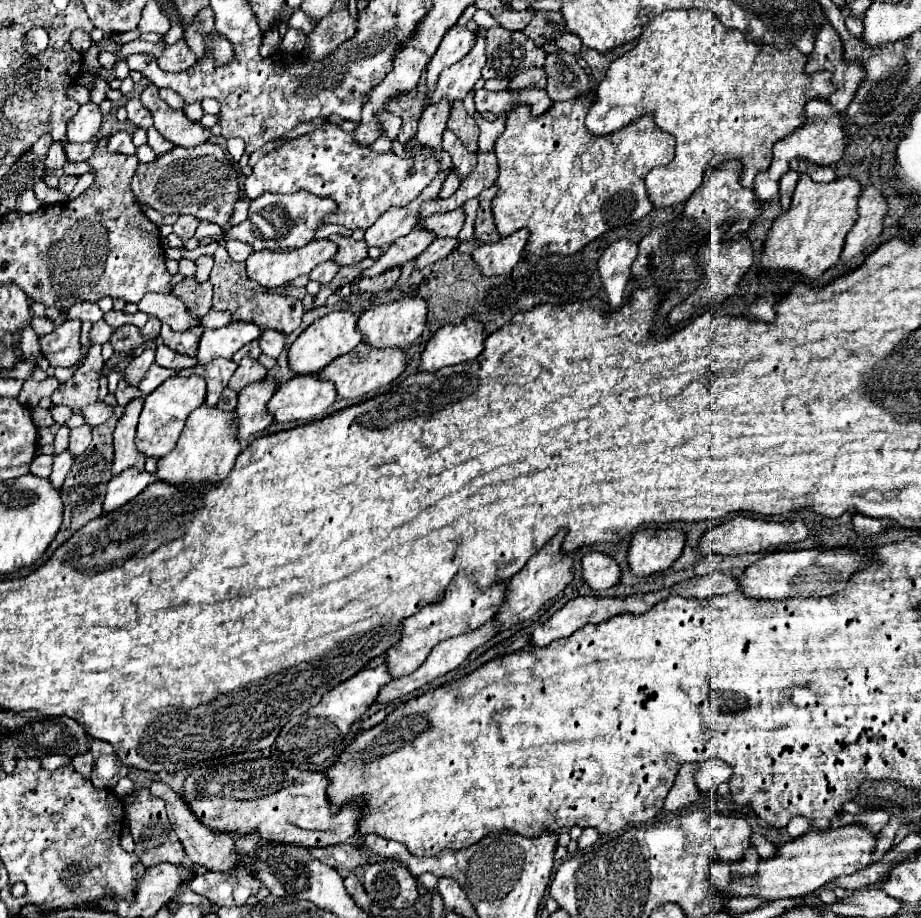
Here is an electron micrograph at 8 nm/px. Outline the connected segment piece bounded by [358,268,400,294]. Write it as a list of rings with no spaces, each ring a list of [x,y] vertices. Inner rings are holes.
[[[396,268],[392,272],[384,272],[384,276],[362,278],[362,280],[358,280],[358,288],[362,294],[378,294],[378,292],[392,288],[392,284],[398,280],[398,276],[400,276],[400,268]]]

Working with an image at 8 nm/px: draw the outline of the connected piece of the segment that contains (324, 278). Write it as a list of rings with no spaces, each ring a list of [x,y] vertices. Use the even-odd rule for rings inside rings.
[[[328,260],[328,262],[316,266],[316,268],[310,272],[310,280],[316,280],[316,282],[320,282],[320,284],[328,284],[328,282],[336,276],[338,270],[340,270],[340,266],[338,266],[334,260]]]

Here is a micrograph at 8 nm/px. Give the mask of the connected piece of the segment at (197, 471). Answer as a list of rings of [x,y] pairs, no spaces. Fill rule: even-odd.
[[[200,406],[196,408],[182,430],[182,436],[172,452],[158,458],[158,470],[154,472],[156,480],[164,480],[172,486],[184,484],[216,484],[224,480],[234,466],[236,456],[240,454],[240,442],[232,440],[232,412],[222,412],[218,408]]]

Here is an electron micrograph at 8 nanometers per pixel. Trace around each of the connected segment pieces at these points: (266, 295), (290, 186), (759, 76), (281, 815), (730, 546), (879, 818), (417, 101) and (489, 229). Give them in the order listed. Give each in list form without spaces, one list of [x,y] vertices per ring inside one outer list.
[[[218,248],[214,254],[214,268],[210,272],[210,284],[214,288],[214,298],[212,298],[212,308],[214,310],[228,310],[232,314],[232,320],[244,320],[244,322],[252,322],[260,328],[270,328],[270,330],[278,330],[282,334],[290,334],[294,332],[300,322],[302,322],[302,314],[304,314],[304,306],[298,298],[290,296],[290,294],[280,294],[280,292],[272,292],[268,288],[262,288],[260,284],[252,282],[246,276],[246,266],[244,262],[236,262],[228,256],[226,248]]]
[[[336,124],[304,134],[286,142],[280,150],[264,156],[254,166],[254,172],[244,182],[248,198],[256,198],[262,192],[288,194],[306,190],[316,196],[328,196],[336,200],[338,212],[326,216],[324,222],[346,226],[348,230],[372,226],[388,208],[406,206],[434,180],[440,164],[434,158],[416,156],[410,160],[398,158],[394,152],[376,154],[366,146],[360,146]]]
[[[664,10],[660,16],[654,16],[652,20],[648,20],[648,24],[642,28],[642,34],[636,42],[636,46],[626,52],[624,56],[616,58],[604,80],[600,82],[598,90],[596,90],[596,98],[588,110],[588,116],[586,116],[586,128],[592,136],[610,136],[622,128],[626,128],[630,122],[650,114],[654,118],[654,122],[658,124],[660,130],[672,134],[676,138],[676,156],[674,160],[664,166],[664,168],[654,168],[652,172],[648,172],[646,176],[646,192],[648,192],[648,200],[652,202],[654,208],[668,208],[668,206],[674,206],[674,204],[682,204],[690,198],[690,194],[700,186],[702,182],[702,176],[704,176],[704,170],[710,162],[710,158],[716,158],[718,162],[726,162],[726,160],[736,160],[742,164],[742,186],[744,188],[752,188],[754,184],[754,176],[760,172],[760,170],[766,170],[770,166],[770,160],[772,160],[772,146],[774,142],[778,142],[780,138],[784,138],[786,134],[790,134],[792,130],[800,128],[804,124],[804,104],[808,100],[814,100],[814,98],[820,98],[820,100],[826,100],[830,94],[832,94],[832,82],[830,82],[830,76],[828,72],[818,72],[814,76],[804,76],[804,64],[806,64],[808,56],[804,56],[800,50],[796,48],[788,48],[788,50],[778,50],[774,46],[762,46],[762,44],[752,44],[748,40],[744,40],[744,34],[742,32],[736,32],[736,30],[730,30],[726,28],[724,24],[720,24],[720,20],[716,18],[716,14],[712,14],[710,10]]]
[[[256,758],[194,770],[184,782],[182,796],[190,804],[192,812],[196,812],[196,818],[200,818],[206,826],[210,826],[216,832],[232,830],[244,834],[250,830],[258,830],[264,840],[288,842],[298,846],[332,846],[348,842],[358,834],[358,822],[364,816],[364,804],[362,800],[352,800],[332,814],[332,804],[326,796],[328,784],[330,780],[324,772],[298,770],[290,762],[276,762],[276,758]]]
[[[736,516],[720,526],[714,526],[704,532],[700,538],[696,552],[698,554],[724,554],[724,556],[738,556],[738,554],[752,554],[752,552],[762,552],[770,546],[782,546],[782,544],[792,544],[800,542],[808,536],[808,528],[804,526],[802,520],[794,522],[770,522],[762,518],[750,518],[750,516]]]
[[[864,810],[856,816],[854,822],[858,824],[868,824],[868,828],[872,828],[874,832],[880,832],[890,820],[890,812],[888,810]]]
[[[412,90],[392,102],[392,114],[398,114],[402,118],[402,128],[398,134],[398,142],[406,144],[416,136],[416,128],[420,122],[420,114],[426,108],[426,96],[418,90]]]
[[[496,186],[482,190],[478,196],[480,204],[478,204],[478,214],[476,214],[476,222],[474,222],[474,238],[480,244],[492,244],[492,242],[500,240],[500,236],[492,224],[492,210],[490,210],[492,194],[496,194]]]

